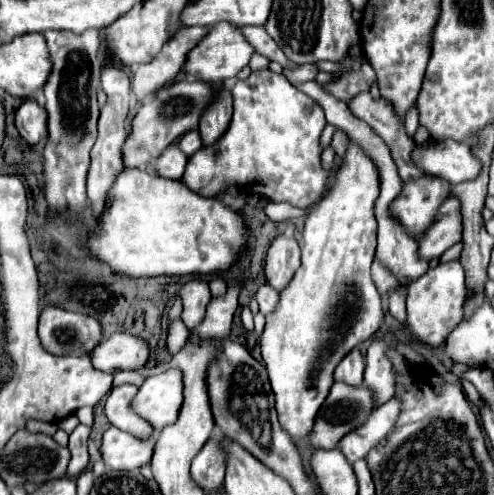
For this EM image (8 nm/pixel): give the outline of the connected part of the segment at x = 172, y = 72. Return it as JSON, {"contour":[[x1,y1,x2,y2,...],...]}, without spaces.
{"contour":[[190,26,178,28,174,36,162,46,160,54,150,62,136,68,136,76,132,74,132,92,138,102,142,102,148,94,162,88,170,82,182,68,186,52,194,48,206,34,210,26]]}

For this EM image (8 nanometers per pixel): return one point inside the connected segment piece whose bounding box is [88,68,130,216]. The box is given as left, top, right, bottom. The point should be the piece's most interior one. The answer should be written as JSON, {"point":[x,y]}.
{"point":[106,155]}

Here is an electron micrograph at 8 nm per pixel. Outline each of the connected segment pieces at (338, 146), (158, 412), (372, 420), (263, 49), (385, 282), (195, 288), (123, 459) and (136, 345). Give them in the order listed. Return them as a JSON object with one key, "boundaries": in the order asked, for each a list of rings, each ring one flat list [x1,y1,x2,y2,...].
{"boundaries":[[[336,130,336,132,334,132,334,136,332,136,332,148,334,148,334,152,336,152,336,156,338,156,338,158,342,158,342,156,344,156,346,142,348,142,346,134,344,134,342,130]],[[170,368,162,374,146,378,134,398,134,410,144,416,154,428,164,428,178,420,178,412,184,402,182,372]],[[390,398,382,408,374,410,370,414,370,418,366,420,366,424,350,430,338,444,338,448,342,450,342,454,348,458,350,464,354,464,356,460,364,458,366,452,370,448,374,448,374,444,378,444,388,430,394,426,396,418,400,412,400,404,396,398]],[[242,26,240,32,244,34,244,38,248,40,248,44,262,56,266,56,268,60,276,60,282,66,292,68,294,64,284,56,284,52,278,48,278,44,274,44,274,40,270,40,270,36,266,34,264,26]],[[374,260,374,264,372,264,372,280,374,280,374,284,376,284,376,288,378,288,378,292,380,292,380,296,382,296,384,300,388,300,390,292,400,286,400,284,394,280,394,276,390,276,390,272,386,272,386,268,382,268,376,260]],[[190,280,190,282,186,282,182,286,182,290,180,290,180,298,182,298,182,304,184,304,182,322,190,330,190,328,194,328,202,320,206,304,212,298,208,282,206,280]],[[110,426,100,444,102,462,112,470,136,470,150,462,154,440,156,436,150,436,150,440,138,440,128,432]],[[122,332,112,334,94,350,92,364,98,370,114,374,120,370,142,370,148,364,148,358,150,358,148,342]]]}

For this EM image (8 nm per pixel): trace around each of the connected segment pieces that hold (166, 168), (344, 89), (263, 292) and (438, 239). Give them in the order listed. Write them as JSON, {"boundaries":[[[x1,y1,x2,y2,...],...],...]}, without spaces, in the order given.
{"boundaries":[[[170,146,162,152,162,156,154,162,156,174,162,178,170,178,170,180,180,180,184,174,188,158,178,150,178,146]],[[364,60,364,64,358,70,350,70,346,74,342,74,338,80,328,82,324,88,338,100,352,100,358,92,368,90,370,84,376,80,376,74,372,70,372,66,368,64,368,60]],[[262,284,256,290,256,300,260,304,260,312,262,314,270,314,274,310,274,306,278,304,278,290,274,290,268,284]],[[450,196,442,204,436,222,426,230,426,234,422,234,422,238,418,238,418,246,422,256,432,260,442,256,442,252,446,252,456,242,462,242,462,212,460,198]]]}

